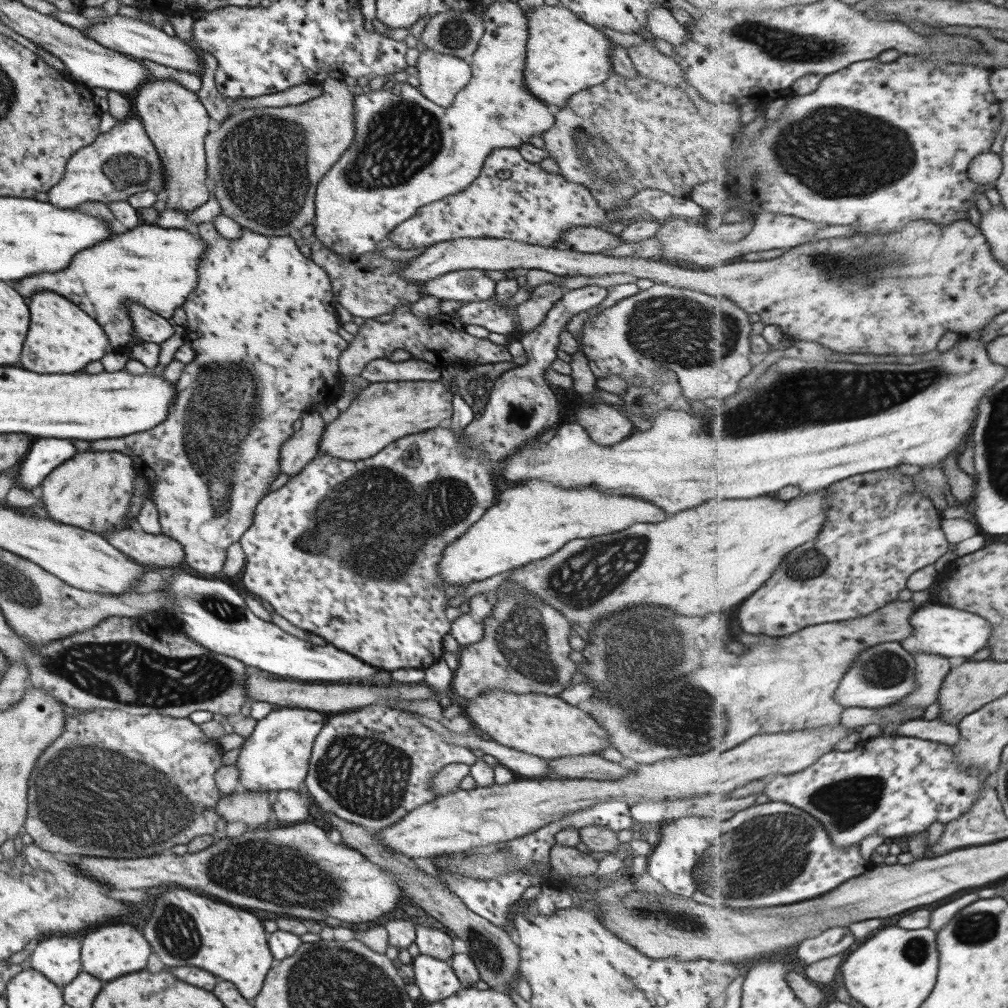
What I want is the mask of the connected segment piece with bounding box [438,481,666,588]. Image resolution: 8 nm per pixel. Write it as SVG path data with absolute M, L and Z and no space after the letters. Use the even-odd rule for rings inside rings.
M528 481L500 493L482 518L444 549L438 572L442 583L468 588L470 582L482 582L500 572L546 558L574 538L606 536L638 522L662 522L664 518L664 510L640 498L602 494L590 485L566 490L550 482Z

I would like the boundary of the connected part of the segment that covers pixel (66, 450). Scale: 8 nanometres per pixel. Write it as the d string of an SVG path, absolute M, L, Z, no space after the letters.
M35 438L28 454L19 463L17 484L23 489L34 490L52 470L76 453L77 449L72 439Z

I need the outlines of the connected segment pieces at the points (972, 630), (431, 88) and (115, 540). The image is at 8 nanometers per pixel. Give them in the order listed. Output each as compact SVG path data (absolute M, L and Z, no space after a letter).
M940 603L923 605L912 617L912 624L915 628L915 634L902 642L909 652L915 655L929 653L940 654L946 658L965 657L966 659L972 658L980 650L988 648L995 628L988 618L984 618L980 614L950 608L950 606Z
M426 48L421 49L421 55L415 64L418 69L418 78L420 81L419 91L431 102L436 103L440 107L449 108L456 99L456 95L460 92L472 78L470 62L455 56L440 54Z
M133 527L107 530L102 536L137 563L156 564L166 569L185 562L183 546L162 532L154 534Z

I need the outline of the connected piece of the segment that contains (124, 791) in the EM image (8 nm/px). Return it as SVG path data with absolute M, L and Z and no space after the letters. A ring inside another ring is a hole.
M92 709L79 716L66 715L64 732L38 757L34 772L30 776L28 788L28 808L25 820L25 832L33 838L33 844L57 854L58 858L64 854L84 854L84 856L102 856L102 858L140 858L168 853L173 846L188 844L194 837L210 834L217 839L226 838L227 822L217 813L217 804L223 794L215 783L215 772L223 766L223 753L219 749L217 740L208 738L206 733L190 718L172 718L172 716L158 715L156 712L128 712L122 709Z

